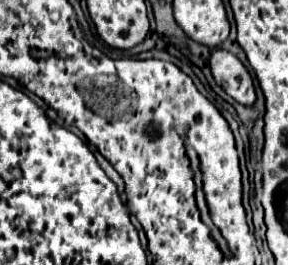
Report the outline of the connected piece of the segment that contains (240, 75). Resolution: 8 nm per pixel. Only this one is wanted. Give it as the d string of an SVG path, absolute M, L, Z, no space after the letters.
M213 49L209 57L209 67L217 85L221 85L223 91L231 95L237 103L243 103L243 105L255 103L253 79L245 69L245 65L233 53L225 49Z

